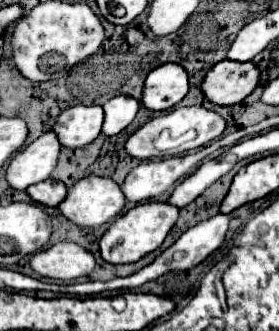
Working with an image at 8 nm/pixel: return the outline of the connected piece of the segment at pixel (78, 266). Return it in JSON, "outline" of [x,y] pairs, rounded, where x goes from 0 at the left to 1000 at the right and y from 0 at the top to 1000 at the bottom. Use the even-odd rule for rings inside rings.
{"outline":[[[201,734],[108,776],[108,807],[172,843],[258,849],[337,819],[337,776],[272,734]]]}

